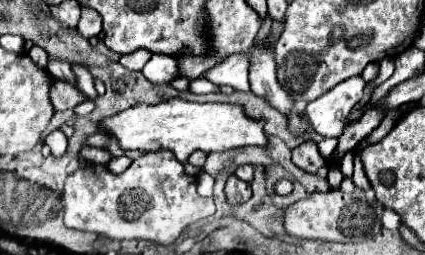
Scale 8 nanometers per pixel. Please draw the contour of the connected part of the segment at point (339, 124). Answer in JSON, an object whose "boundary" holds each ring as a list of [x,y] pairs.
{"boundary":[[[361,75],[349,77],[343,83],[329,89],[319,99],[311,101],[305,109],[307,117],[311,119],[311,127],[323,137],[339,137],[349,111],[355,103],[363,99],[365,85],[367,83]]]}

